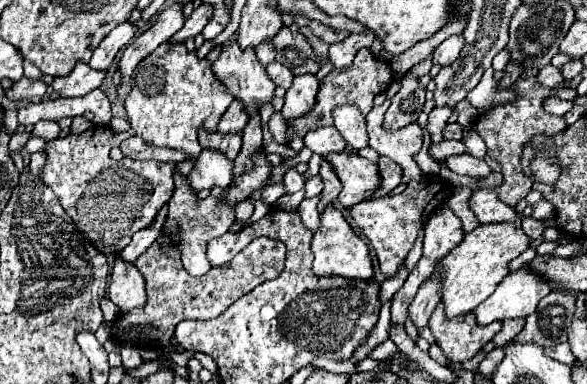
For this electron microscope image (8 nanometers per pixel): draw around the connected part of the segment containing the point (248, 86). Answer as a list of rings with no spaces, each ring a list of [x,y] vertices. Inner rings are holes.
[[[236,42],[224,46],[222,52],[220,52],[220,56],[218,56],[218,60],[212,64],[212,70],[214,70],[216,78],[234,96],[234,100],[240,100],[242,102],[242,106],[244,106],[244,110],[246,110],[248,116],[258,116],[260,114],[260,106],[272,102],[272,98],[274,98],[274,88],[276,86],[274,86],[272,80],[268,80],[266,68],[262,64],[258,64],[252,48],[240,50]]]

